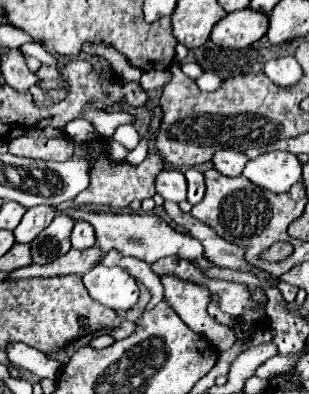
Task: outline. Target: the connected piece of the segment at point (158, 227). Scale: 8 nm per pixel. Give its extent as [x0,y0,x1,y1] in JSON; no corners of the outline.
[58,207,212,269]

